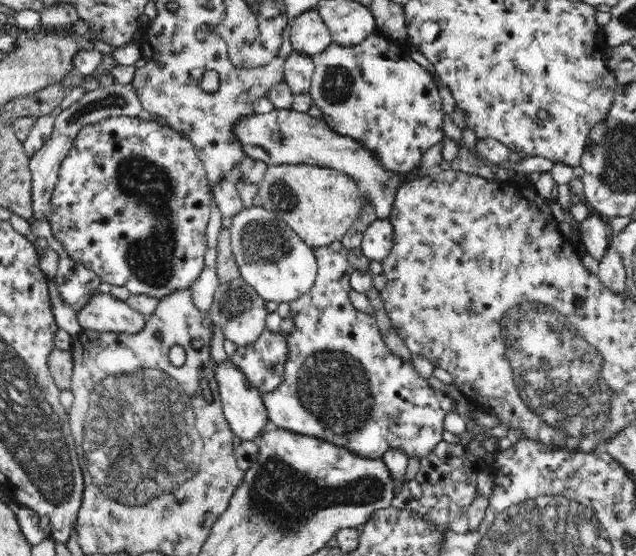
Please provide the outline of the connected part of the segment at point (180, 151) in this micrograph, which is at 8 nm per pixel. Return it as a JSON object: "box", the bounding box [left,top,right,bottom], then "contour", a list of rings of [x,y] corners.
{"box":[47,116,212,299],"contour":[[[146,116],[110,117],[110,119],[102,119],[100,123],[86,125],[78,133],[67,156],[60,167],[60,181],[56,184],[51,199],[52,211],[47,219],[54,237],[66,248],[66,255],[98,274],[102,282],[126,287],[131,294],[136,295],[149,295],[160,299],[170,295],[176,289],[184,289],[184,287],[192,285],[198,279],[206,260],[206,229],[211,218],[212,196],[206,169],[188,138],[181,136],[168,126],[160,127],[156,120]]]}

